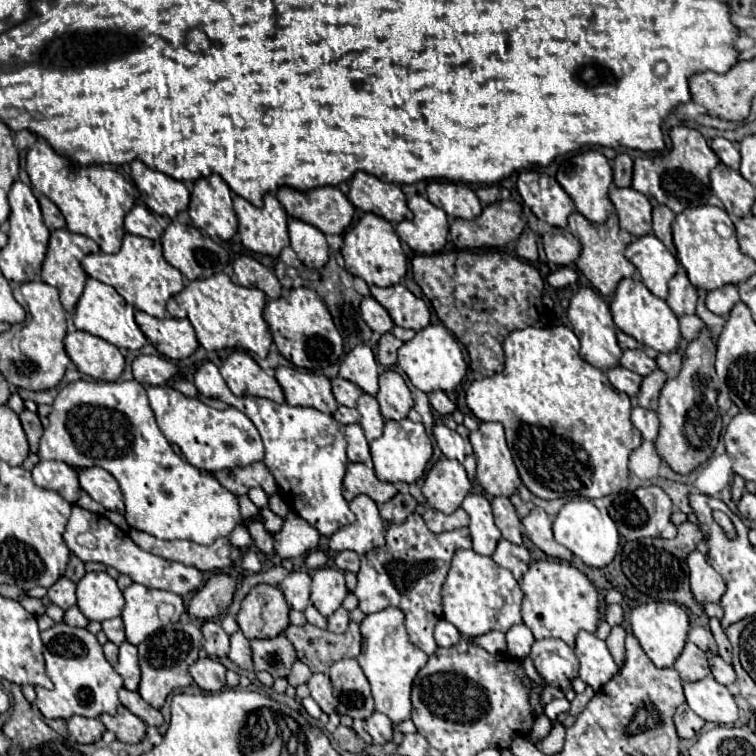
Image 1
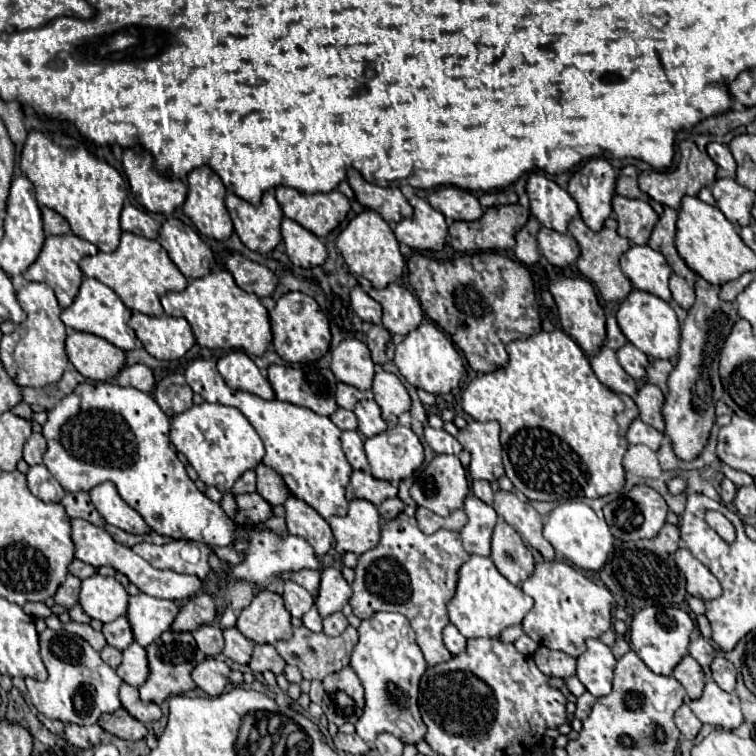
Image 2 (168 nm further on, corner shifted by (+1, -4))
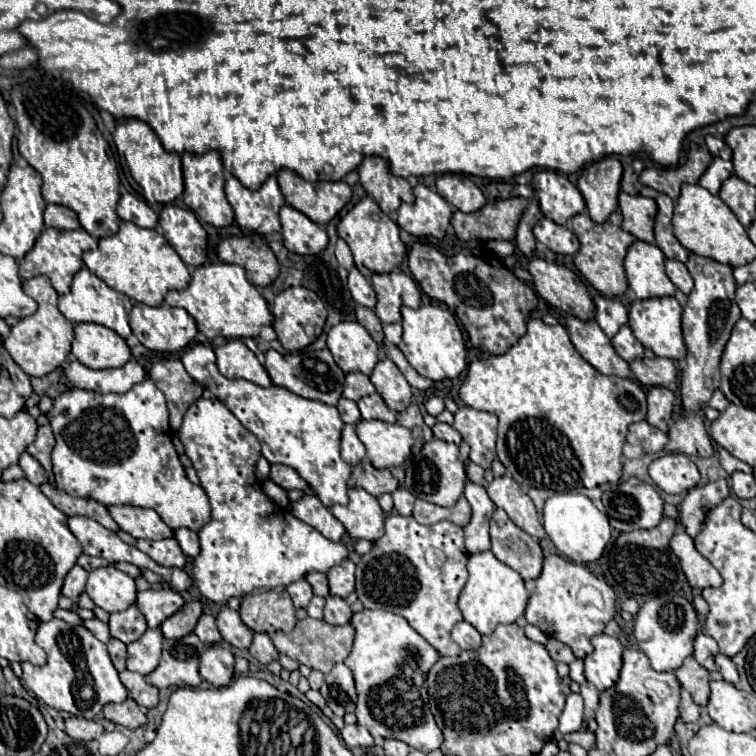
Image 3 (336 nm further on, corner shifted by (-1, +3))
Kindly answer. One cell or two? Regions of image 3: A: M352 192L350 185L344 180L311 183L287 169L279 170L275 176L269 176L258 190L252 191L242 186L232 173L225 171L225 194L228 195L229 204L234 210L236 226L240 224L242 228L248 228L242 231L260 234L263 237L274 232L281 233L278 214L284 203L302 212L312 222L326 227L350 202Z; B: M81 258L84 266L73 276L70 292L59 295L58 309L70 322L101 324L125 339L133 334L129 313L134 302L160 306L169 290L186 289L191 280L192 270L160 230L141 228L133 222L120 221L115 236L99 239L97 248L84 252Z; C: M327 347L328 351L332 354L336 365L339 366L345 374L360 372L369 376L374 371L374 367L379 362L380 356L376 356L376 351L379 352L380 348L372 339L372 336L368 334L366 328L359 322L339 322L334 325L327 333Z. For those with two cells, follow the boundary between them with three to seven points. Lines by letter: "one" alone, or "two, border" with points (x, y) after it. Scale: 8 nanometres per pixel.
A: two, border (276, 175), (276, 181), (285, 202)
B: two, border (84, 266), (111, 287), (124, 293), (133, 302)
C: one

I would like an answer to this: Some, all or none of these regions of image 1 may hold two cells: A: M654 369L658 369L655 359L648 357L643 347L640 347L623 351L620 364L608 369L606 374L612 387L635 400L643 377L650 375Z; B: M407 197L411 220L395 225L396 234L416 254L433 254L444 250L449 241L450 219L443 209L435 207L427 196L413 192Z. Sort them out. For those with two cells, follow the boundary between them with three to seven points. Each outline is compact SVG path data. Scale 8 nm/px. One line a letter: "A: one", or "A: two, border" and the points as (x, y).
A: two, border (619, 364), (631, 370), (643, 376)
B: one

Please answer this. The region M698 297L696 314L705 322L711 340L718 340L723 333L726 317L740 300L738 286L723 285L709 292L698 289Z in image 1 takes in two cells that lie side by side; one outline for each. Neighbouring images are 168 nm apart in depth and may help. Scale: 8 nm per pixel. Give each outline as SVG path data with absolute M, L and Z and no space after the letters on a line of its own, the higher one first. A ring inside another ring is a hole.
M723 285L723 287L715 289L715 291L706 292L704 297L708 311L720 315L722 318L729 316L729 312L739 300L740 295L736 285Z
M698 289L698 297L700 297L700 300L697 302L696 314L705 322L711 340L718 340L721 333L723 333L726 318L722 318L720 315L715 315L715 313L708 311L704 302L705 296L706 291Z

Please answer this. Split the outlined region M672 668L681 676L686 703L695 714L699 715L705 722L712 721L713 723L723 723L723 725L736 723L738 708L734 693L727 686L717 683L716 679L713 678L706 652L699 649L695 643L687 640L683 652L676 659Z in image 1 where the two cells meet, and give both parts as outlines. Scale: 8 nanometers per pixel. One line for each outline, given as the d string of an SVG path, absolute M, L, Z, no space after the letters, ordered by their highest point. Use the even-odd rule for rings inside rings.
M688 640L685 642L683 652L676 659L672 668L679 673L682 681L694 682L712 676L706 652Z
M713 676L700 681L682 681L686 703L705 722L734 725L738 708L734 693L727 686L717 683Z

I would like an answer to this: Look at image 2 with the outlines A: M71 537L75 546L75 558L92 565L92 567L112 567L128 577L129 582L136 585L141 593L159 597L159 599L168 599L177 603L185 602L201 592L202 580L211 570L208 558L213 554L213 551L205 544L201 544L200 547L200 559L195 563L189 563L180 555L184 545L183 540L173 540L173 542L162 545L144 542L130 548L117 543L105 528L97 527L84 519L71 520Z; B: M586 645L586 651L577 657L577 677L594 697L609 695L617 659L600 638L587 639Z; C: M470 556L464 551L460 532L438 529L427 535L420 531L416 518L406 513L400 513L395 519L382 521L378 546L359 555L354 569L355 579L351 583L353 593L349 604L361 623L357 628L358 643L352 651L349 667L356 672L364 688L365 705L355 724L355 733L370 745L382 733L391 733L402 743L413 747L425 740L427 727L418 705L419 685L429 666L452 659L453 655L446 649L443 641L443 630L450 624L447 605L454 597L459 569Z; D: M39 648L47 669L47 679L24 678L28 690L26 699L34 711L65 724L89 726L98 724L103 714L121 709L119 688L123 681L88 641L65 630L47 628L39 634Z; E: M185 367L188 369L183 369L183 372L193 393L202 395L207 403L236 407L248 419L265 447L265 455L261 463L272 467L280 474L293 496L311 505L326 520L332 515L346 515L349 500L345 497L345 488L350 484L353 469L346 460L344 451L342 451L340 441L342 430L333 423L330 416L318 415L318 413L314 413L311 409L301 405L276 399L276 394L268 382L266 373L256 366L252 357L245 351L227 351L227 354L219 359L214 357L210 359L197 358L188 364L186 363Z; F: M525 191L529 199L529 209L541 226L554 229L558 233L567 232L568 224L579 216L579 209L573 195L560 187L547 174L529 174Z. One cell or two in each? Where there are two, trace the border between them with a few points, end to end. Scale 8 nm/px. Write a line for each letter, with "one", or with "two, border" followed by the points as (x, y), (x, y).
A: two, border (131, 550), (156, 568), (193, 574), (201, 580)
B: one
C: two, border (361, 620), (379, 611), (400, 613), (414, 631), (417, 645), (429, 665)
D: one
E: two, border (216, 359), (218, 374), (229, 386), (234, 389), (252, 392), (267, 400), (275, 399)
F: one

